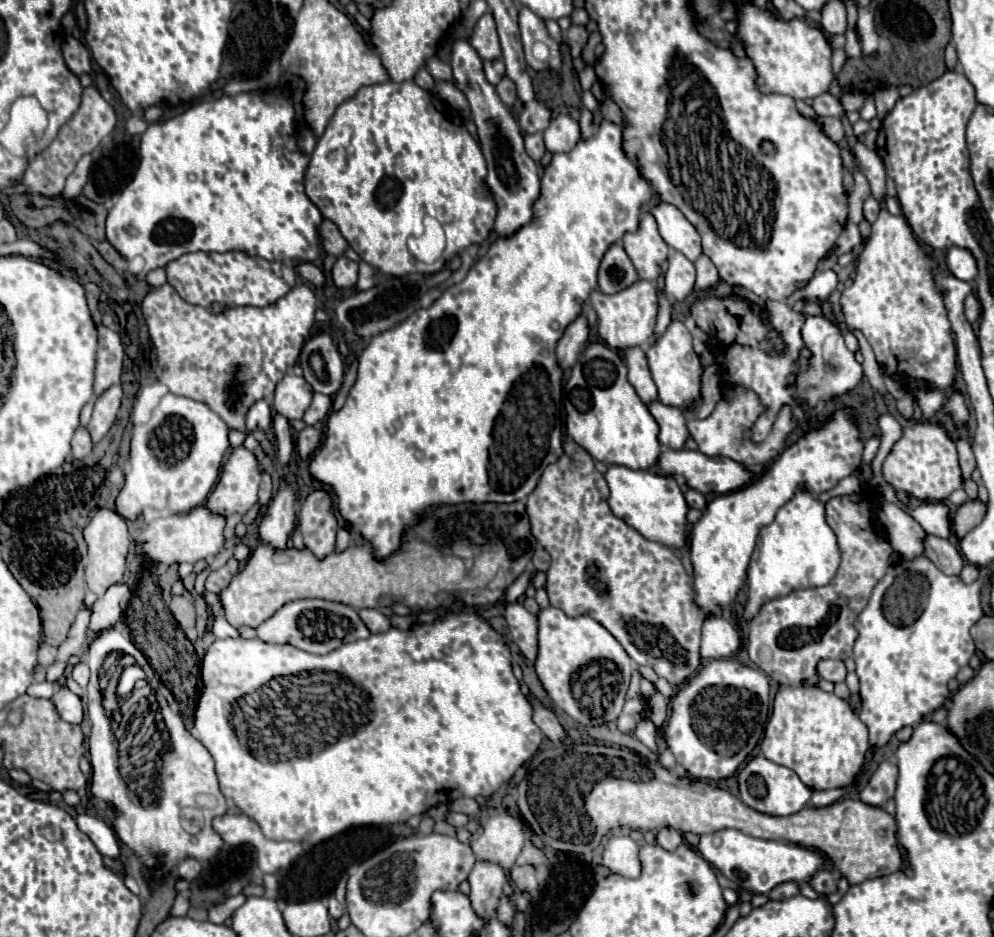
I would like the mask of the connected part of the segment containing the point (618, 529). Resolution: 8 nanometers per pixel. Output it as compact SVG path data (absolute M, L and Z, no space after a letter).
M568 438L564 442L564 456L544 470L536 490L526 502L532 534L552 556L552 564L546 572L550 604L564 610L568 616L592 616L624 646L634 662L652 666L658 676L670 682L670 686L678 686L700 666L698 650L704 614L694 604L692 576L684 570L682 560L672 548L646 540L624 520L616 518L606 504L606 496L606 480L594 468L592 456Z

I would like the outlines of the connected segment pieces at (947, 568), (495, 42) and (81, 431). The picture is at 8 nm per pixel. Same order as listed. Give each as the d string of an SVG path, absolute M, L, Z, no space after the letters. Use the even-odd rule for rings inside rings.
M924 536L924 556L928 556L944 574L958 574L964 566L964 560L958 550L940 536Z
M486 12L474 26L472 36L470 36L470 44L476 48L476 52L480 54L482 60L498 60L502 58L502 48L500 48L500 40L496 34L496 24L490 12Z
M80 426L80 428L76 430L74 438L72 438L72 454L74 454L74 458L84 458L84 456L88 456L90 450L92 450L92 446L94 446L94 442L92 442L92 438L90 438L88 428L82 428L82 426Z

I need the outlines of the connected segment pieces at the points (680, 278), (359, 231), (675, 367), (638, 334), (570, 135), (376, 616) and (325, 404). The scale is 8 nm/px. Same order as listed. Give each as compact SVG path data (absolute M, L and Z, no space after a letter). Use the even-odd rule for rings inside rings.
M672 250L668 256L668 270L666 270L666 286L664 292L670 300L684 300L692 288L694 288L694 280L696 280L696 270L694 264L678 250Z
M412 80L410 82L384 82L384 84L374 84L374 86L366 86L362 88L354 98L346 100L344 104L340 104L326 128L326 132L320 136L312 156L310 156L310 164L306 170L306 194L308 198L320 208L322 216L332 220L342 236L348 240L350 248L360 256L360 260L376 266L382 270L382 274L386 276L404 276L410 272L418 272L418 274L434 274L440 272L444 268L444 264L458 252L462 252L464 248L472 246L472 244L482 244L488 234L494 228L494 220L496 220L496 200L492 200L492 196L480 196L478 190L484 188L484 176L486 176L486 160L482 156L482 150L478 146L478 142L470 136L470 132L464 128L462 116L450 108L448 104L444 104L438 96L434 96L432 92L426 92L422 88L418 88ZM426 216L436 216L436 220L440 220L440 224L444 224L444 232L446 232L446 250L444 256L440 256L438 262L434 264L420 264L418 260L412 260L412 256L408 256L408 240L410 238L418 238L424 234L424 218Z
M672 320L670 326L666 328L666 332L662 336L654 338L654 342L648 346L646 358L648 358L652 380L658 388L658 398L662 404L676 406L676 408L698 408L700 406L702 400L698 400L698 398L700 398L702 368L700 368L698 356L692 350L692 336L690 336L688 328L684 326L684 322ZM692 400L694 400L694 406L688 406Z
M638 280L632 288L624 288L624 292L616 292L612 296L604 296L600 290L590 294L590 304L598 314L598 332L600 338L612 350L624 350L630 346L648 344L654 334L656 324L656 286L648 280Z
M568 112L566 114L558 114L548 130L544 132L544 142L546 148L556 154L556 152L570 152L576 142L580 140L580 122L574 120Z
M364 608L358 612L362 622L366 624L366 628L372 632L372 634L378 634L378 632L384 632L390 628L390 620L380 612L380 610L374 610L374 608Z
M314 394L314 400L312 400L312 406L306 410L306 414L304 414L304 422L306 424L310 424L310 426L314 426L316 422L320 422L320 420L324 420L326 418L326 414L328 414L328 410L330 410L330 396L326 396L326 394Z

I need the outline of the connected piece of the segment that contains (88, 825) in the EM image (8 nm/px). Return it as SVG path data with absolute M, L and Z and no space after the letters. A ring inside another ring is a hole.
M80 814L80 816L76 816L76 822L78 822L78 828L94 842L94 846L98 848L98 852L102 856L108 856L114 860L120 858L118 836L104 820L94 818L90 814Z

